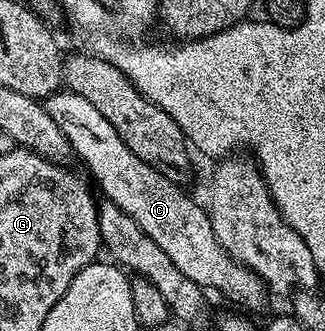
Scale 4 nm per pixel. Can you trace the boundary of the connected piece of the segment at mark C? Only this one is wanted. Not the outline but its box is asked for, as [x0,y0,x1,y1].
[43,91,270,311]

